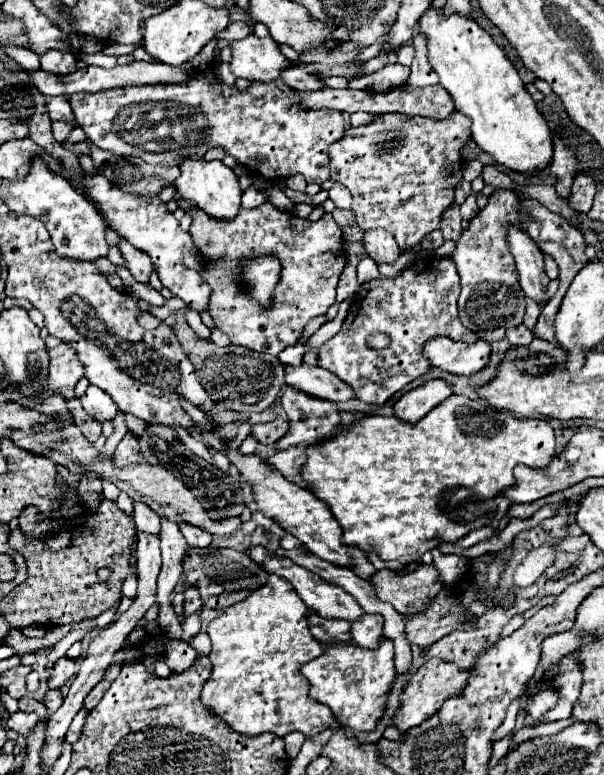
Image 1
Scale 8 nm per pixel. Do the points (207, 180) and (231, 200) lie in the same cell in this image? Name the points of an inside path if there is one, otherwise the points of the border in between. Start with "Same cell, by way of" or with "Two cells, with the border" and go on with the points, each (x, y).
Same cell, by way of (224, 193)

